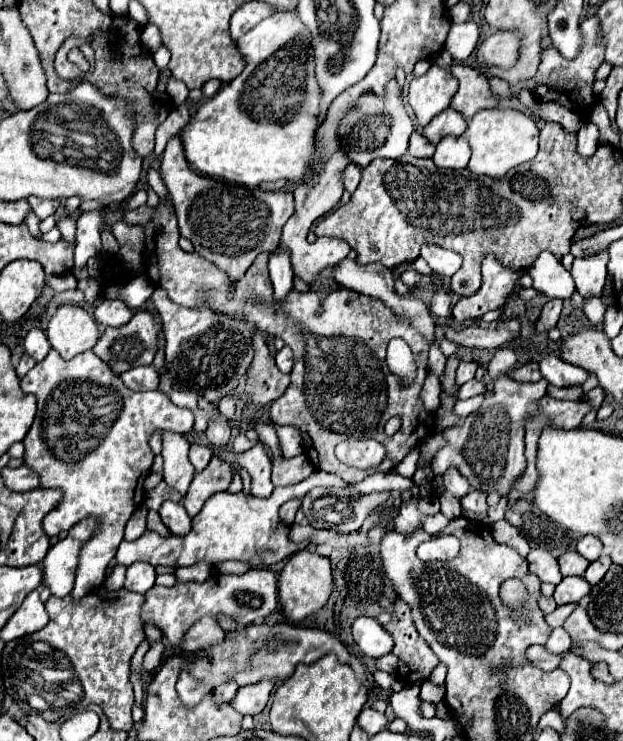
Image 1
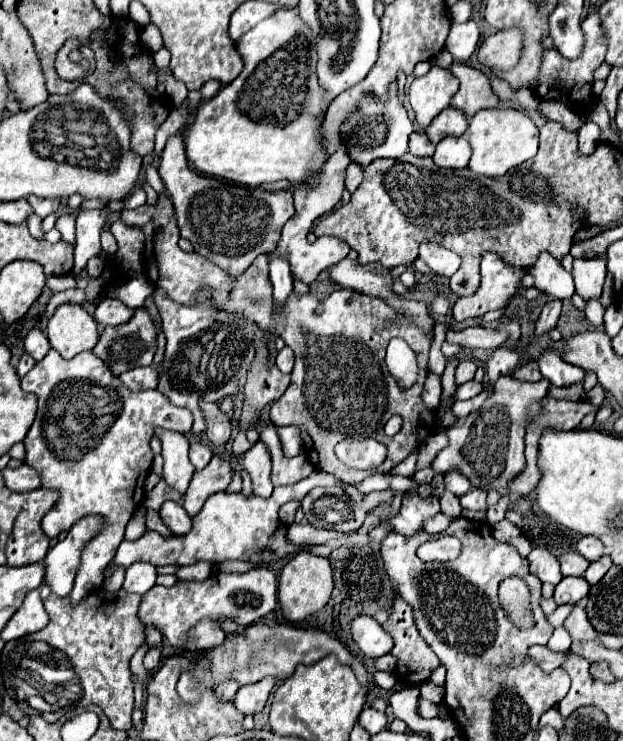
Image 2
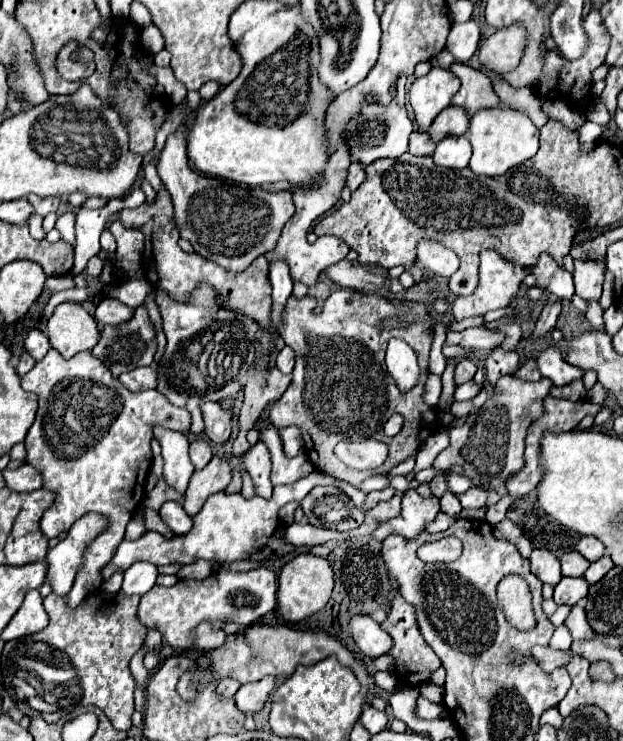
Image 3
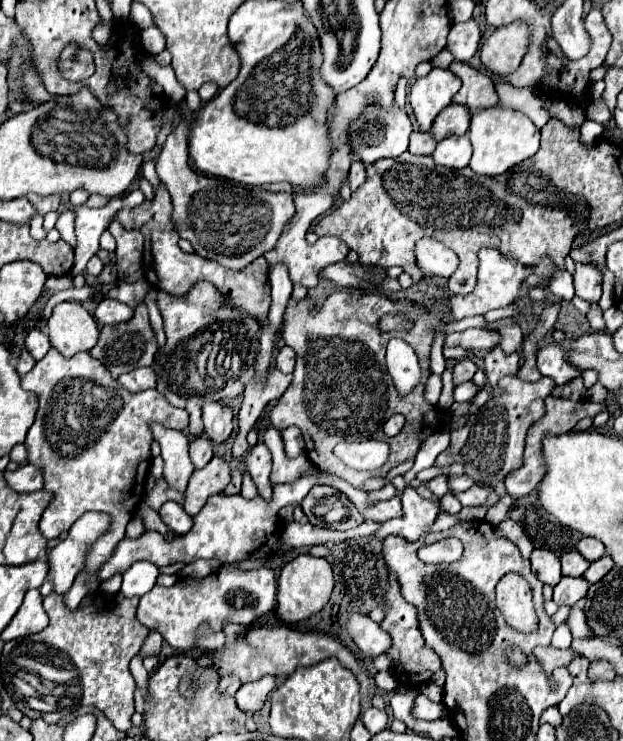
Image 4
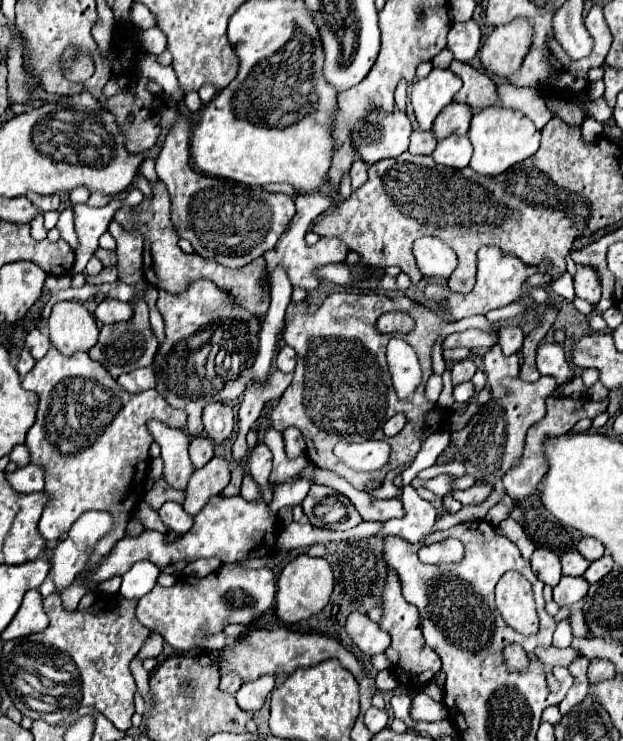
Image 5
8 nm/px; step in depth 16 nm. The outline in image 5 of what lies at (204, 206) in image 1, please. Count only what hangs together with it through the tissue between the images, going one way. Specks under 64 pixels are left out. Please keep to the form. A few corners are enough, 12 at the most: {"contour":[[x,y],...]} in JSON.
{"contour":[[168,94],[156,172],[196,254],[234,270],[272,250],[292,196],[188,164],[192,124]]}

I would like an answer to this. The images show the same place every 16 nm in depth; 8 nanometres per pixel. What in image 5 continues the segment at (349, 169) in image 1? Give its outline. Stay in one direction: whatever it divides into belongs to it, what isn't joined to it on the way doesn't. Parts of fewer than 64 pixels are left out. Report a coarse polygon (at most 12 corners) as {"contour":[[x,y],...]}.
{"contour":[[356,160],[350,168],[352,190],[368,178],[366,164]]}

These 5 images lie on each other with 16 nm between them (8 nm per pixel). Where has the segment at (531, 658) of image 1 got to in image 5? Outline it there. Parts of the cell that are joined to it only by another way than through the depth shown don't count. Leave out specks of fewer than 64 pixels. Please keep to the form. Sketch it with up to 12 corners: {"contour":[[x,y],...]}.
{"contour":[[540,646],[536,656],[546,672],[568,666],[578,656],[574,648],[560,650]]}

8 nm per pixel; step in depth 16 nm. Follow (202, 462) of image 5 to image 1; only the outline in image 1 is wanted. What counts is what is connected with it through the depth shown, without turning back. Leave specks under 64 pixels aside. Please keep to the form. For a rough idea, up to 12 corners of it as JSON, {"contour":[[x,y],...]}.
{"contour":[[190,444],[188,458],[196,472],[204,470],[212,458],[210,448]]}

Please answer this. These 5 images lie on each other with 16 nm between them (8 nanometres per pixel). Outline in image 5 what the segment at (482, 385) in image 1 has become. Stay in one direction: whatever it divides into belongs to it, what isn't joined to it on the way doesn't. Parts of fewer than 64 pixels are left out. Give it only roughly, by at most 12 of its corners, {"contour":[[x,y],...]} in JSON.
{"contour":[[472,382],[454,388],[456,402],[468,402],[476,392]]}

